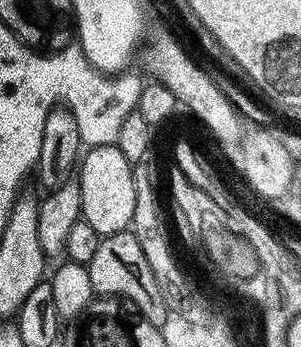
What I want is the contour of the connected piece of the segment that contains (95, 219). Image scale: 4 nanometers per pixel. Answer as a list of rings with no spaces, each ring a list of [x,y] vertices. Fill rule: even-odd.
[[[95,144],[81,157],[76,177],[80,184],[80,197],[83,198],[82,220],[92,226],[99,237],[125,232],[131,227],[136,205],[135,169],[117,144]]]

